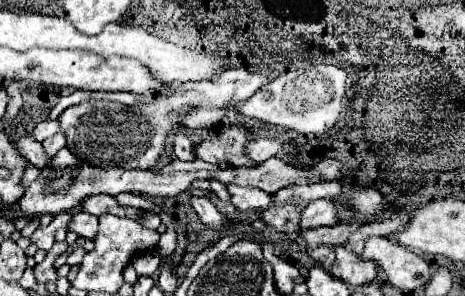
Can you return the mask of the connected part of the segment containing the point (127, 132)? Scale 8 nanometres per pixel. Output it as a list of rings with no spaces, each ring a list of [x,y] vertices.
[[[231,68],[217,76],[217,80],[205,80],[199,84],[181,84],[175,94],[163,96],[149,104],[135,104],[135,106],[119,106],[113,102],[101,100],[87,100],[77,106],[69,106],[61,116],[61,130],[67,136],[67,148],[81,156],[87,164],[95,164],[99,168],[113,168],[121,166],[125,170],[147,170],[155,166],[159,154],[163,152],[165,140],[173,128],[209,128],[217,124],[225,112],[227,104],[245,100],[253,96],[269,78],[259,72],[251,72],[247,68]]]

